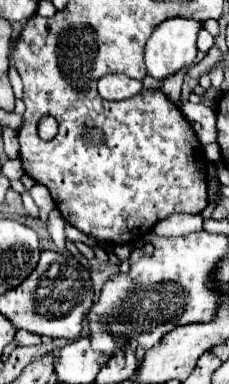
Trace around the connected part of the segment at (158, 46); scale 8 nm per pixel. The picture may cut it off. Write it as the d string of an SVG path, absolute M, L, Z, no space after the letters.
M167 19L163 21L145 45L145 67L155 79L167 79L181 69L195 65L197 33L201 23L193 19Z

